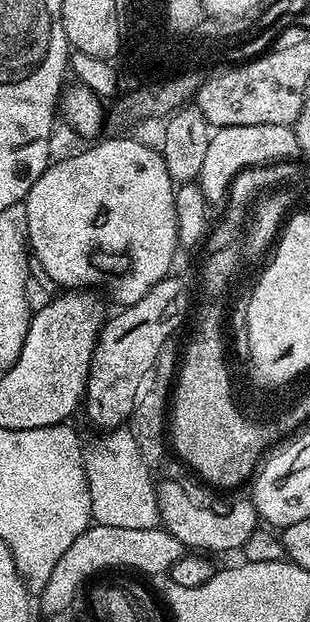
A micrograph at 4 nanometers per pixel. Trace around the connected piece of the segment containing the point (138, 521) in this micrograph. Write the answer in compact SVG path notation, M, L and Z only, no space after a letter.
M127 427L105 432L91 446L87 446L84 454L86 479L90 487L90 507L95 524L106 524L113 527L154 528L160 525L160 499L158 485L152 482L153 470L142 459L142 451L138 451L138 443L134 443L134 435Z

